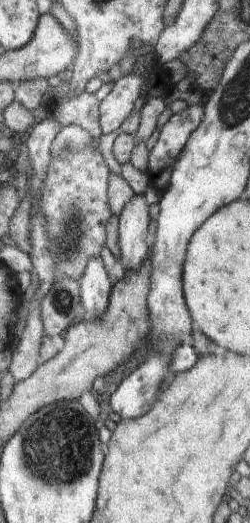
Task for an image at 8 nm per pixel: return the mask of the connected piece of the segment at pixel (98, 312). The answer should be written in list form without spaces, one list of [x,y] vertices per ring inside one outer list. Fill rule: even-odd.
[[[100,255],[88,259],[84,275],[78,282],[82,318],[100,319],[107,308],[113,286]]]

